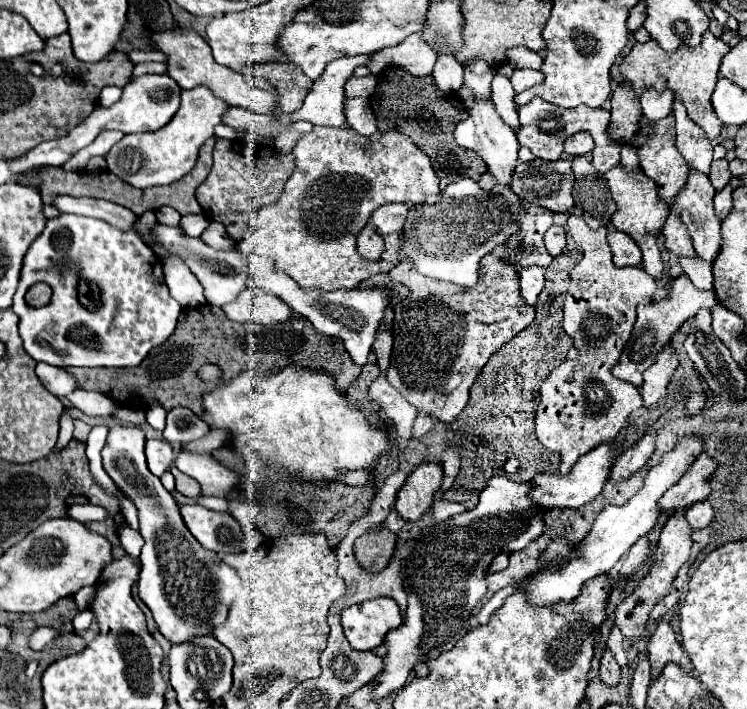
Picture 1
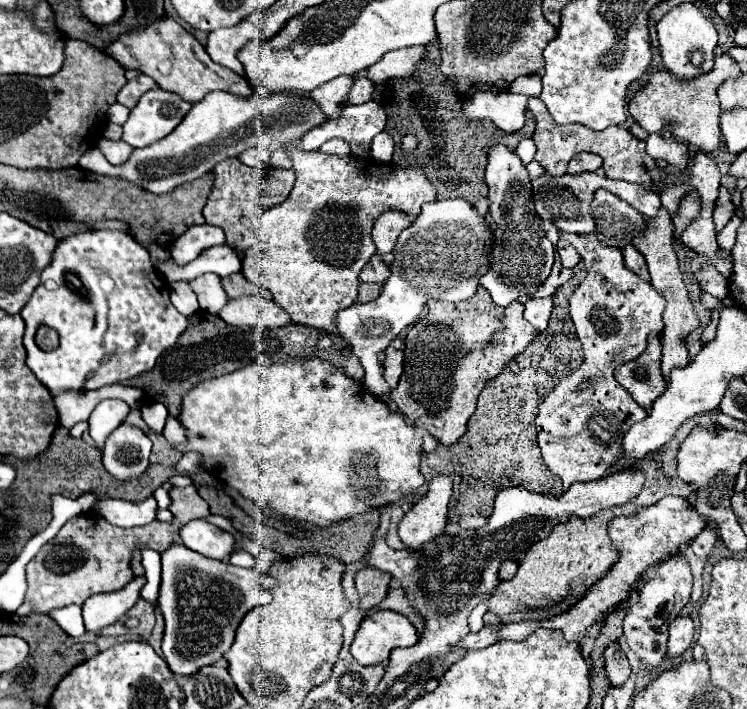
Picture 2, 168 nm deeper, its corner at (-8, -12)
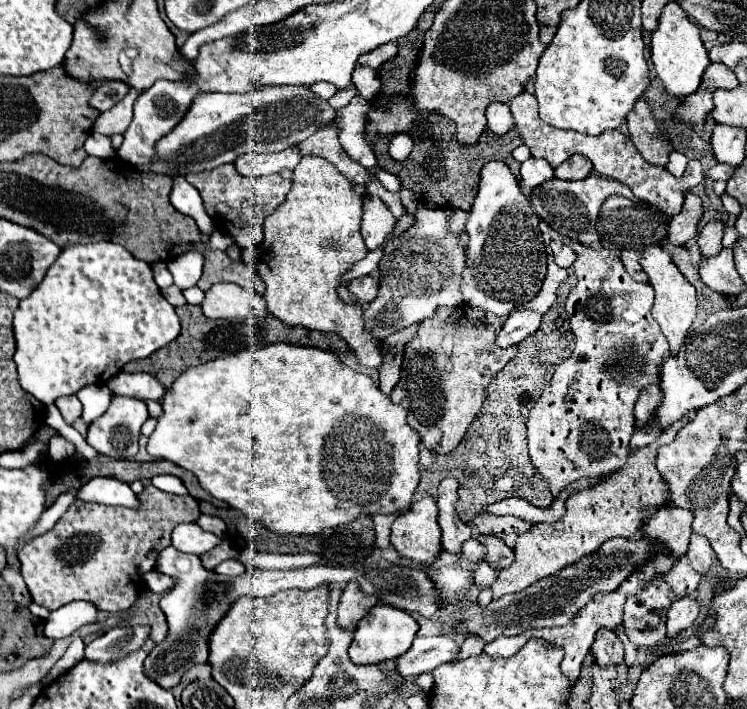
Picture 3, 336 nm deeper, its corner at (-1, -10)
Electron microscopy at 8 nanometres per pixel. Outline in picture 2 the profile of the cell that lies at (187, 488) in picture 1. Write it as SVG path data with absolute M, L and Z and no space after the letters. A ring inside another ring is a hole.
M196 486L186 488L170 488L172 506L170 512L176 516L172 524L154 520L148 526L140 528L114 528L100 516L76 516L68 524L62 526L58 536L42 546L42 550L28 562L28 592L26 602L32 604L32 612L48 614L50 610L64 608L70 604L82 604L88 596L100 592L114 592L124 588L132 578L130 558L134 546L150 546L158 552L164 552L176 538L180 524L186 524L194 518L206 518L208 504L200 498Z

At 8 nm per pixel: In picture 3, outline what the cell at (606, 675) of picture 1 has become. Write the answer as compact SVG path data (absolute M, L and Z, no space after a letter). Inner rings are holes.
M601 628L597 632L595 642L591 646L591 652L593 652L597 664L603 668L623 662L623 644L621 644L619 636L607 628Z

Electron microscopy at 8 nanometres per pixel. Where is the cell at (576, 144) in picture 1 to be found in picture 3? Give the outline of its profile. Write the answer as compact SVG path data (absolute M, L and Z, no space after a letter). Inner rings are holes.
M577 154L569 160L565 160L561 166L555 168L555 178L561 178L561 180L585 180L589 174L591 174L593 166L589 162L589 158Z

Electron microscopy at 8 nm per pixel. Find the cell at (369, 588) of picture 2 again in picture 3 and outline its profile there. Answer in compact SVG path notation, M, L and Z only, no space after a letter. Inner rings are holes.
M349 582L343 590L337 608L337 626L343 630L355 630L359 618L367 614L377 604L377 596L367 596L361 592L357 582Z

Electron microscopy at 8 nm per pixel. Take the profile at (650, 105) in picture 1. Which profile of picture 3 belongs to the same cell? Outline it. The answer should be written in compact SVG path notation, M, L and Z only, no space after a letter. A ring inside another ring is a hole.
M673 152L671 158L669 158L669 164L667 164L667 170L669 170L673 176L681 178L683 172L685 172L685 168L687 168L687 162L689 162L689 158L687 158L685 154L681 154L681 152Z

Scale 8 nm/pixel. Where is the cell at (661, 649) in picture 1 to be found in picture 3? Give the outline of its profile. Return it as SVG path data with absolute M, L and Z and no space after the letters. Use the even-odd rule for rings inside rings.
M683 596L673 602L667 612L667 634L677 636L681 630L689 628L699 616L699 604L695 598Z

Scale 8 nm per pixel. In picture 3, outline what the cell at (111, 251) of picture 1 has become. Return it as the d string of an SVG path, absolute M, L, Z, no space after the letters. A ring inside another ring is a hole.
M95 242L89 246L63 248L57 262L49 268L41 286L23 298L13 320L17 350L15 364L19 384L43 404L53 404L57 398L77 394L81 386L101 384L113 378L127 362L147 358L155 350L167 346L179 336L179 318L175 308L161 296L153 280L151 266L137 260L123 246L113 242Z

